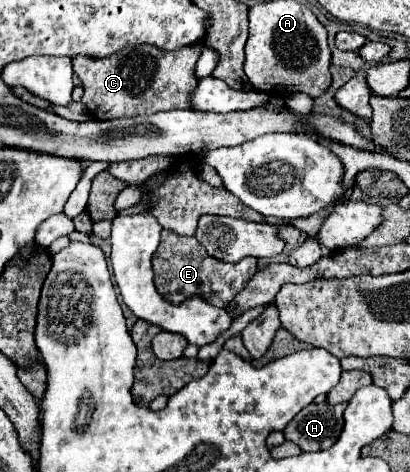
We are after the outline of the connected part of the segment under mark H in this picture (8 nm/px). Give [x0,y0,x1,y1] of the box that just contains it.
[284,403,346,451]

